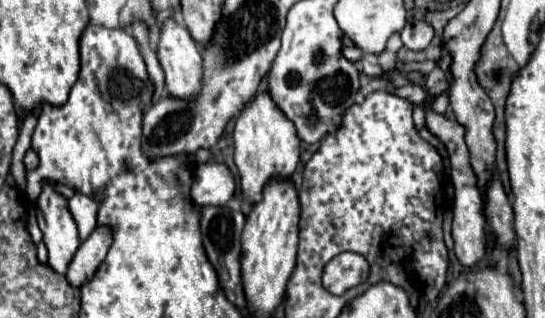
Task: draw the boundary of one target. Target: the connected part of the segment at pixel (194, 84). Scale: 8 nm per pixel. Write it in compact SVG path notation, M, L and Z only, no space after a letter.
M167 17L159 25L159 45L157 45L157 59L161 69L165 71L165 83L169 93L173 97L195 97L197 89L201 89L201 49L191 37L189 29L175 21L173 17Z

